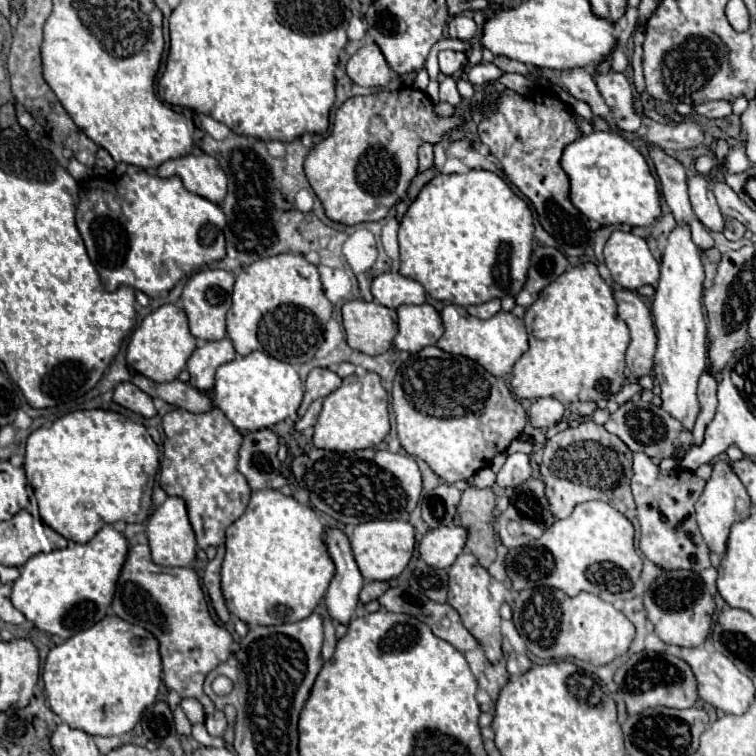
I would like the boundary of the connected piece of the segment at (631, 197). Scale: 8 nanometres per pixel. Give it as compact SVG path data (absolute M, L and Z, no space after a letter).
M594 131L570 143L562 155L562 167L570 177L570 201L588 219L600 225L630 225L648 227L654 225L660 211L658 181L650 173L650 167L642 153L622 135L614 131Z

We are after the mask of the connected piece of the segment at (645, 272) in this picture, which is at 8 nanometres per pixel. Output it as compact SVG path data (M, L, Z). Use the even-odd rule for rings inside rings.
M616 229L610 235L604 245L604 261L612 279L630 291L642 285L654 285L660 277L660 265L652 257L646 241L631 231Z

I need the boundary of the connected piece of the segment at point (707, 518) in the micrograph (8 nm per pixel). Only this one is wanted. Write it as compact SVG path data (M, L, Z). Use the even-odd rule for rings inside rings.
M718 459L712 463L712 477L706 481L706 487L696 501L696 521L706 545L718 555L726 551L726 535L730 533L730 525L742 521L750 515L750 497L734 473L732 465L726 459Z

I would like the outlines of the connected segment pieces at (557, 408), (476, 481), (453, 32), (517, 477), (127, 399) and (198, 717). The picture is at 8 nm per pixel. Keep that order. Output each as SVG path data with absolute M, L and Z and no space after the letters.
M536 399L528 411L532 427L552 427L564 417L564 405L558 399Z
M484 467L482 471L478 471L478 473L474 475L474 479L472 479L472 485L478 487L478 489L492 487L492 483L494 483L494 473L492 473L490 467Z
M458 15L450 21L450 37L454 39L462 39L468 41L476 35L476 23L464 15Z
M510 453L506 463L496 475L496 483L500 487L518 487L530 477L530 459L524 453Z
M120 383L114 389L114 401L134 413L140 413L144 417L154 417L156 409L152 405L152 397L146 395L144 391L140 391L138 387L134 387L134 383Z
M190 697L190 699L182 699L180 707L184 709L184 713L186 713L186 717L190 719L190 723L202 723L204 717L206 717L206 715L204 715L204 707L202 707L200 701L194 699L194 697Z

